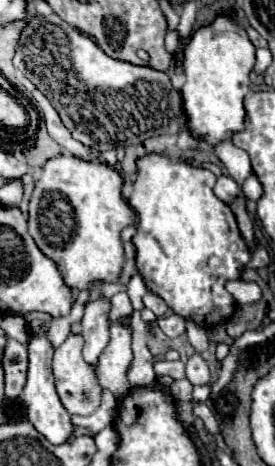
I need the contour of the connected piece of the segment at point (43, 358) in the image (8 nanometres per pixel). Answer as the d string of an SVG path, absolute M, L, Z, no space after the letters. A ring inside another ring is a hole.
M40 326L40 328L30 328L30 340L28 340L28 380L22 392L22 402L28 408L28 420L34 424L34 428L46 436L52 444L62 444L72 436L72 424L70 424L70 414L64 410L58 394L56 394L56 386L54 386L54 378L52 378L52 342L48 340L48 328Z

